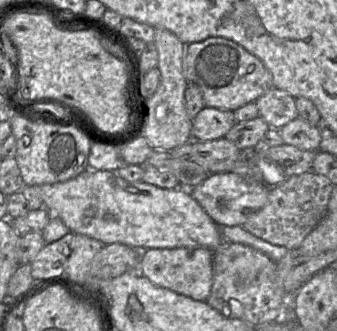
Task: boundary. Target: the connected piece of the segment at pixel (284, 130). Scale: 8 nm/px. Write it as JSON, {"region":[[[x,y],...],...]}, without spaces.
{"region":[[[296,118],[280,129],[285,144],[301,150],[318,151],[321,143],[321,127],[313,126],[302,118]]]}

